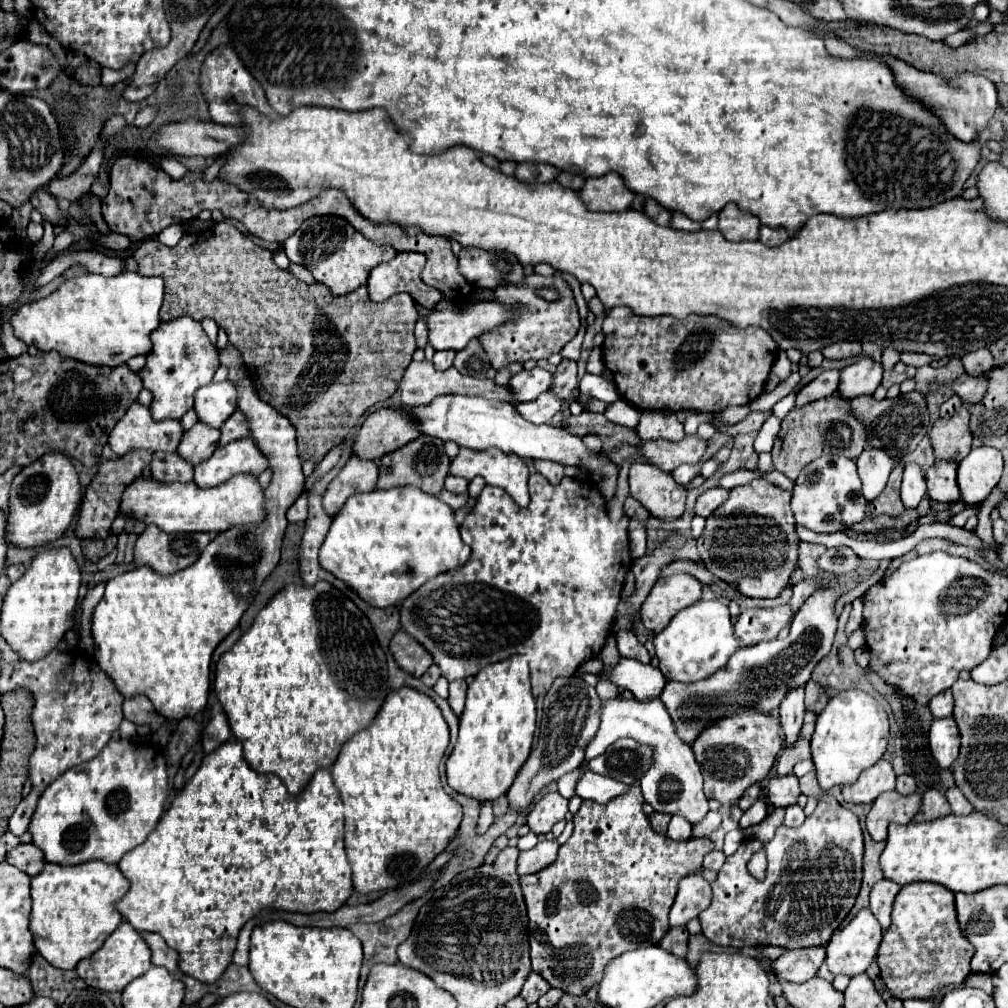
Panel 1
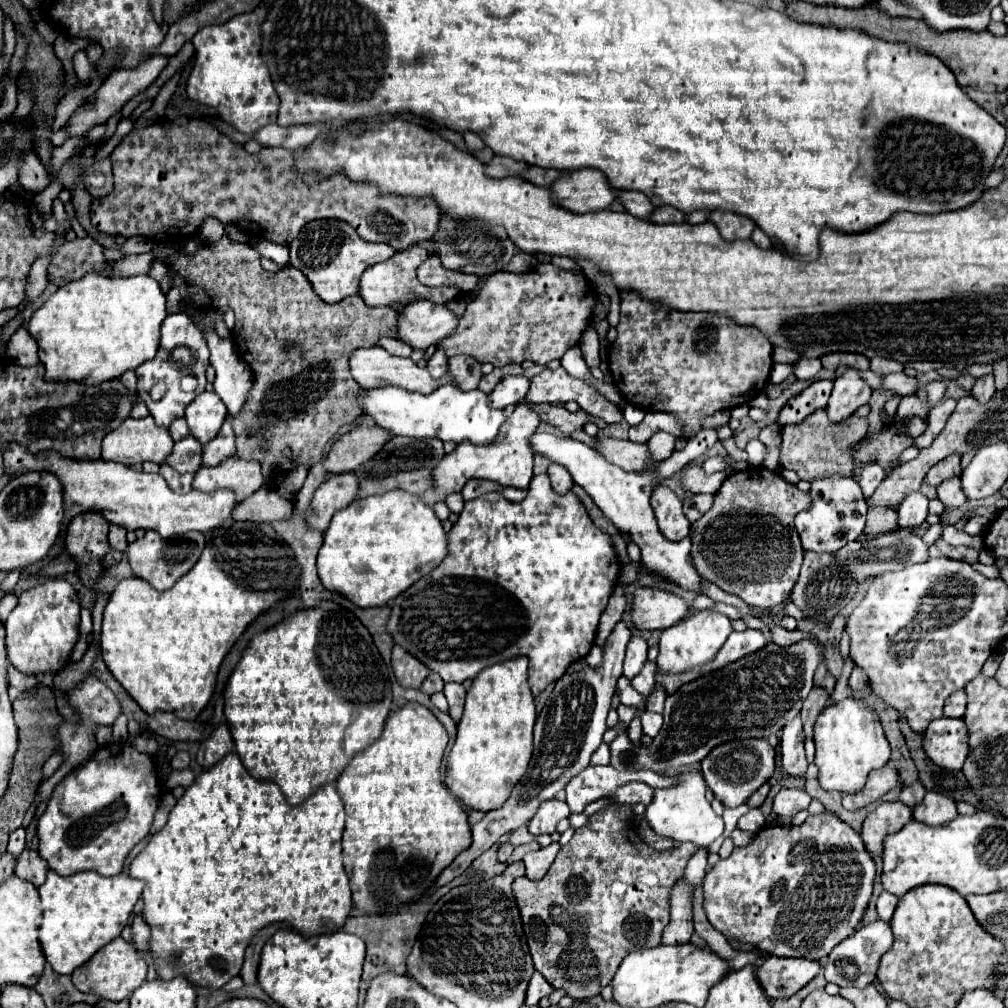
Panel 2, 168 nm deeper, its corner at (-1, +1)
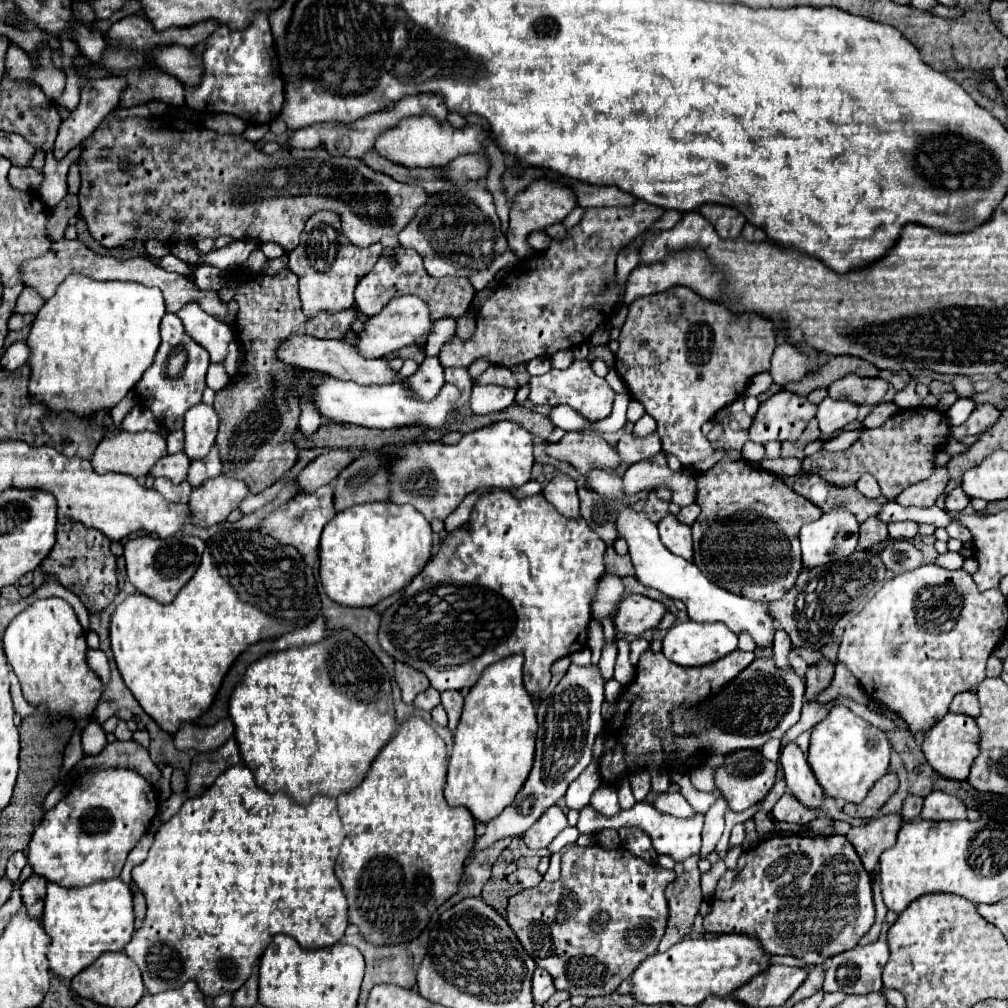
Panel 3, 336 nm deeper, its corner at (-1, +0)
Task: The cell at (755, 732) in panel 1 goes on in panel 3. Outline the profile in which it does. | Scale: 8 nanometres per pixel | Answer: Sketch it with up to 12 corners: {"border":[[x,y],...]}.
{"border":[[739,749],[715,769],[729,809],[745,811],[775,783],[777,763]]}

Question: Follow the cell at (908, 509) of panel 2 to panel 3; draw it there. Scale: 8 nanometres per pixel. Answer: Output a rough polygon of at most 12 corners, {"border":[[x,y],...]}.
{"border":[[915,521],[889,523],[889,537],[917,537]]}

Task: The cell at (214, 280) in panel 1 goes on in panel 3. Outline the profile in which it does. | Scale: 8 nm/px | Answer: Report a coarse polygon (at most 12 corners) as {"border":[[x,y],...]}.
{"border":[[233,271],[245,361],[217,391],[223,473],[261,493],[297,461],[313,375],[291,335],[345,339],[355,307],[307,317],[291,271]]}

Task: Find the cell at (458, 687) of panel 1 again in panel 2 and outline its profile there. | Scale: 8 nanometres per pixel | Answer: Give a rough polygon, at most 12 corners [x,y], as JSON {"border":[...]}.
{"border":[[445,684],[449,716],[459,722],[465,704],[461,684]]}

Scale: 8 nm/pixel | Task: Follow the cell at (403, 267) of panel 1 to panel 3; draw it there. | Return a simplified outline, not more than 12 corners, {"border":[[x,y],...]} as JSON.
{"border":[[385,249],[357,283],[373,317],[391,299],[421,297],[431,317],[461,317],[475,289],[431,277],[415,249]]}

